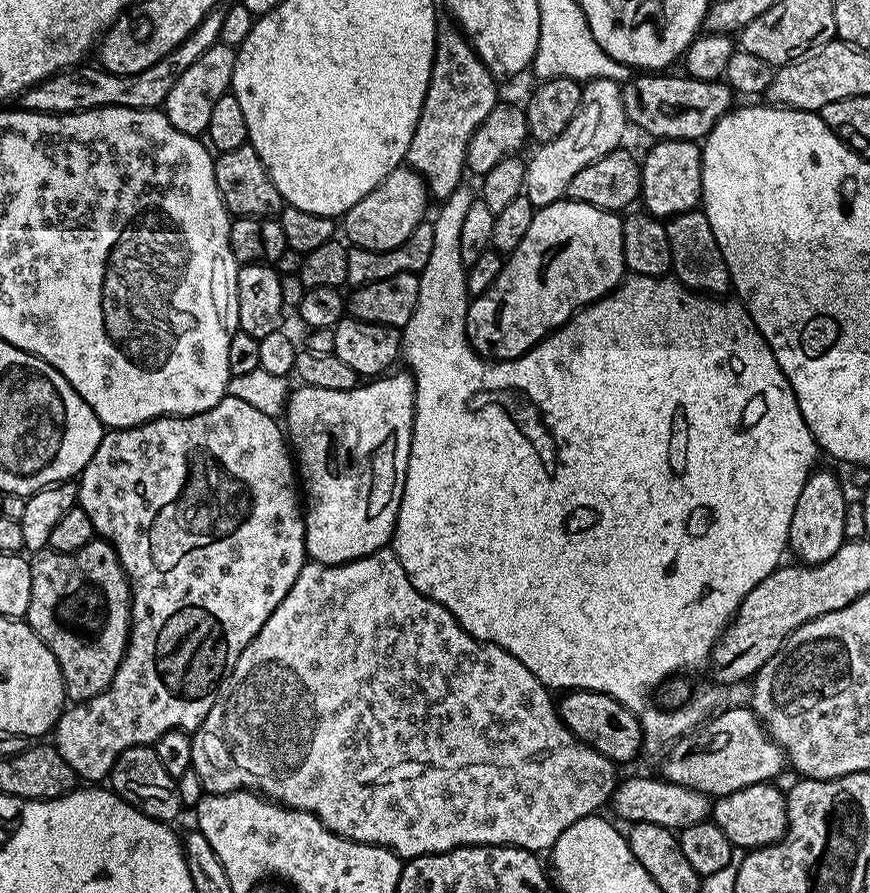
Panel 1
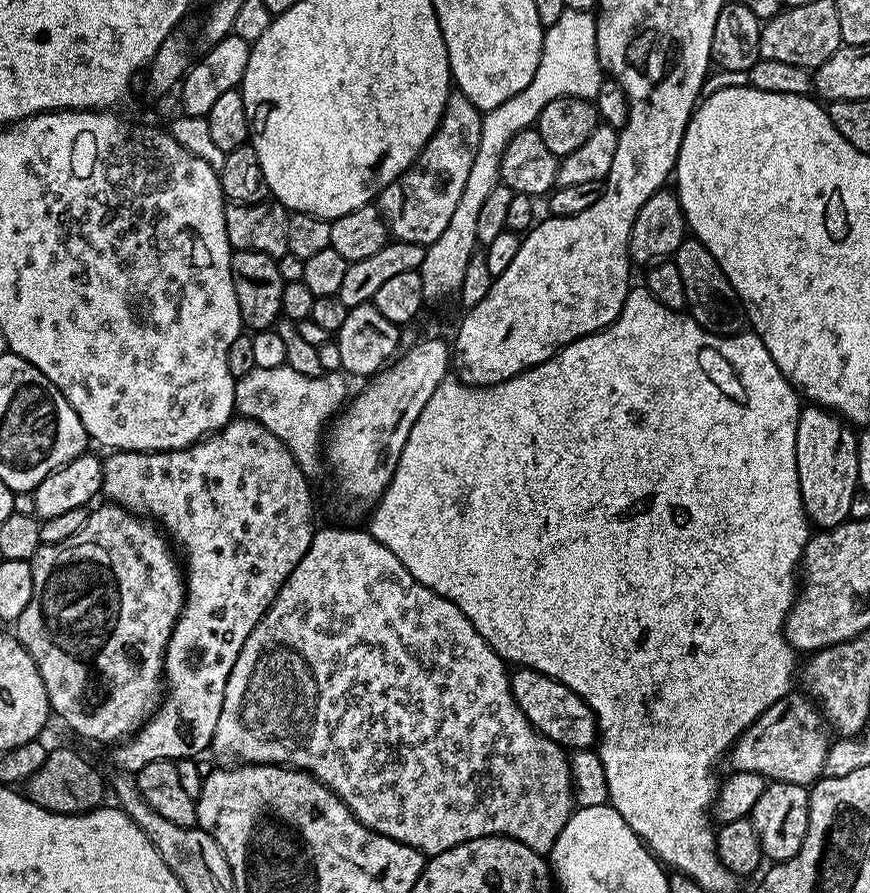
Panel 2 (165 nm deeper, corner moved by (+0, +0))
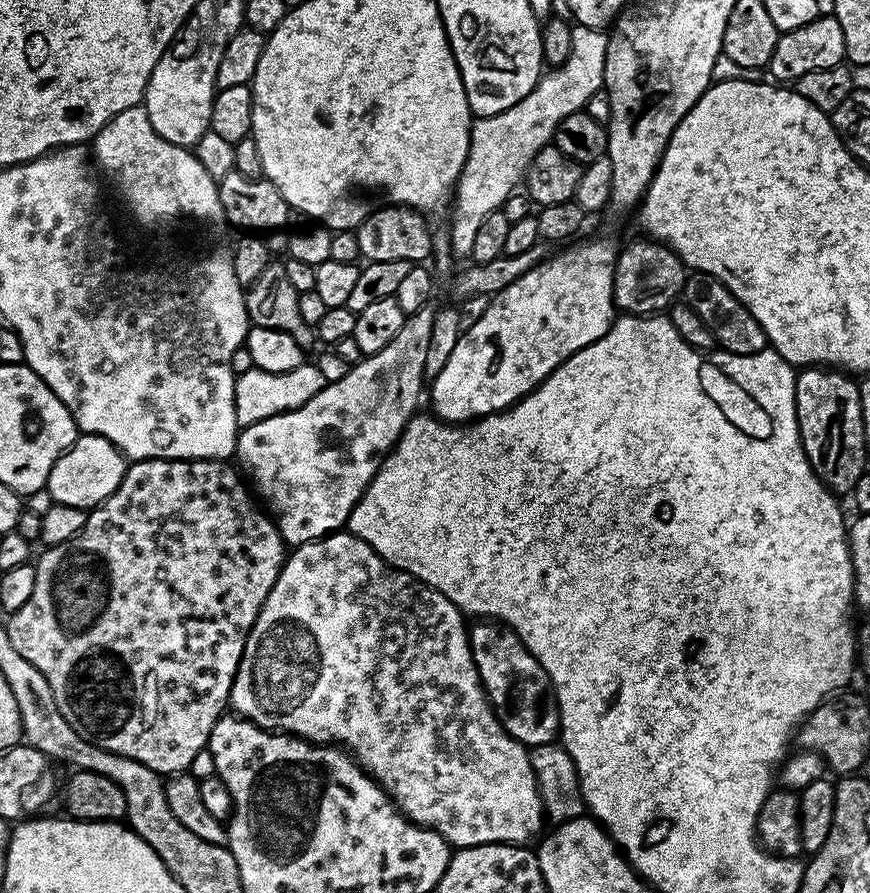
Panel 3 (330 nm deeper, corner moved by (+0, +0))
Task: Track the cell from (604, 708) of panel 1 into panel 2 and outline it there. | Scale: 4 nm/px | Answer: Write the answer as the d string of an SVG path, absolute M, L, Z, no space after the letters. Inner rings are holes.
M517 667L511 673L510 679L512 697L518 710L526 714L526 718L543 736L565 750L591 749L597 743L596 715L581 696L574 694L574 690L533 668Z

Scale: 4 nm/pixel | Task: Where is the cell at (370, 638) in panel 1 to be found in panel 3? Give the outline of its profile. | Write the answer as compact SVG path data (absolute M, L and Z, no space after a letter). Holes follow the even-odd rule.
M337 530L329 532L321 540L297 544L281 563L278 578L248 635L232 683L231 711L257 724L259 728L301 736L303 740L311 740L313 744L343 746L351 753L356 763L391 796L399 811L416 824L442 834L442 838L446 838L453 849L479 844L527 845L532 842L528 840L535 841L541 835L540 827L546 824L543 798L536 783L534 768L531 766L529 749L518 743L501 726L500 719L492 709L492 701L484 691L484 683L480 680L480 672L476 669L472 653L470 628L467 623L464 625L464 620L466 621L465 613L461 612L458 606L454 606L450 598L426 586L421 580L416 580L401 568L393 568L353 532Z

